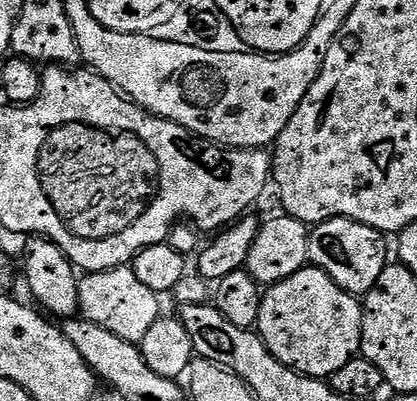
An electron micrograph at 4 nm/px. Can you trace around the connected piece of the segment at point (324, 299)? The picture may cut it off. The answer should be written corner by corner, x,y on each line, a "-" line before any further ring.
308,267
266,290
257,332
267,344
269,352
282,365
289,366
305,377
329,379
354,357
360,356
363,348
363,307
356,294
347,293
323,269

